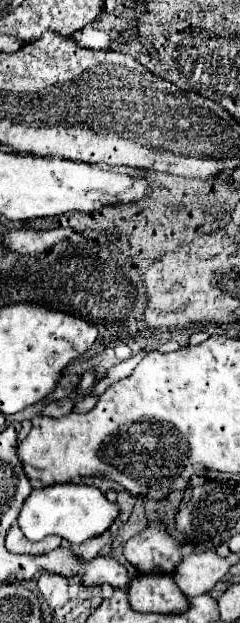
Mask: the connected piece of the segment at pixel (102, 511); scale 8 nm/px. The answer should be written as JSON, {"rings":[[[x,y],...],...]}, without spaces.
{"rings":[[[53,484],[43,490],[33,490],[19,514],[19,528],[29,540],[41,540],[57,534],[71,544],[81,544],[101,536],[119,516],[117,502],[109,502],[105,494],[89,484]]]}

